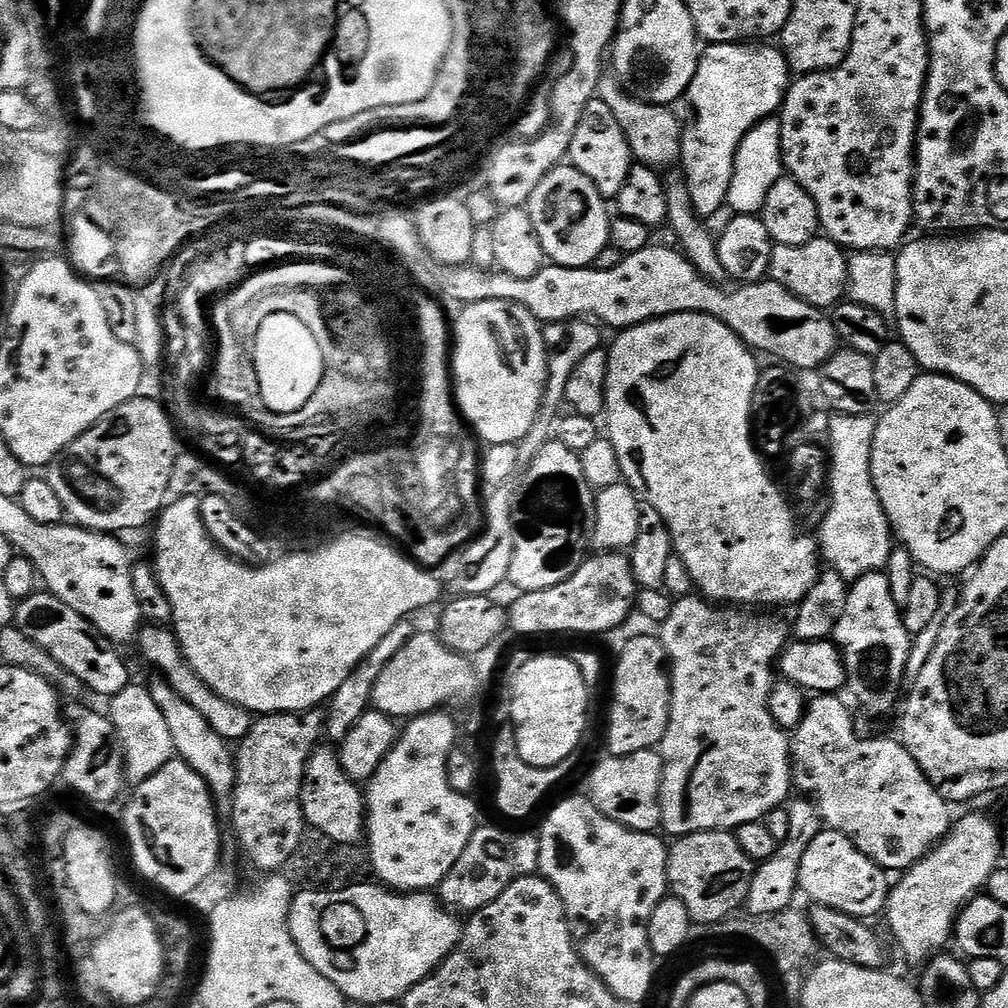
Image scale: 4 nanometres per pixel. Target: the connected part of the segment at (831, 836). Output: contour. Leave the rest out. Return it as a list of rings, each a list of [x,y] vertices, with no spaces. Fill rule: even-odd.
[[[821,830],[814,842],[806,846],[806,854],[802,854],[800,863],[799,891],[809,896],[809,901],[830,906],[848,916],[869,918],[885,911],[888,907],[890,891],[889,873],[875,864],[850,838],[841,832]]]

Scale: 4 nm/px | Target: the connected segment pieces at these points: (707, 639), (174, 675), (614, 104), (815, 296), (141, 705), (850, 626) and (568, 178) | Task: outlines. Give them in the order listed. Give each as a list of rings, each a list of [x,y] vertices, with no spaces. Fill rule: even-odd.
[[[693,594],[677,599],[670,610],[670,618],[659,625],[658,639],[668,651],[668,662],[672,678],[672,701],[670,702],[670,718],[666,726],[666,734],[660,740],[658,751],[664,769],[662,770],[662,786],[660,787],[660,828],[668,831],[672,838],[698,834],[699,832],[726,832],[735,830],[746,822],[763,820],[770,810],[783,808],[789,803],[794,792],[792,775],[792,741],[789,733],[770,718],[770,690],[774,683],[774,669],[777,667],[781,652],[790,643],[790,628],[776,616],[755,616],[755,611],[741,610],[736,606],[717,606],[699,595]]]
[[[144,626],[138,633],[138,645],[140,644],[140,656],[152,668],[157,668],[161,672],[161,677],[166,678],[167,683],[179,692],[180,697],[190,706],[194,706],[194,710],[198,710],[198,714],[202,714],[202,718],[206,718],[206,722],[210,722],[210,726],[221,736],[222,739],[229,742],[239,742],[246,738],[246,734],[250,734],[254,723],[253,713],[247,708],[230,703],[226,698],[222,698],[215,692],[211,686],[202,679],[193,668],[188,664],[188,660],[184,656],[184,651],[180,649],[180,644],[176,641],[176,633],[168,626]]]
[[[608,75],[600,81],[598,98],[606,102],[606,106],[610,106],[610,111],[614,113],[618,126],[622,126],[633,157],[647,168],[657,170],[665,170],[664,168],[670,167],[672,163],[675,165],[680,158],[682,120],[672,113],[671,107],[662,104],[648,104],[625,88],[615,75]]]
[[[817,238],[806,242],[806,246],[775,245],[768,271],[774,282],[802,298],[802,302],[821,310],[831,310],[845,299],[848,292],[848,263],[845,249],[833,240]]]
[[[130,684],[126,690],[111,697],[108,704],[110,706],[106,708],[106,714],[119,734],[123,750],[125,781],[135,788],[175,757],[173,735],[162,710],[146,686]]]
[[[883,571],[867,572],[862,578],[851,581],[846,610],[842,610],[834,633],[835,643],[844,657],[847,691],[852,691],[853,698],[876,716],[897,711],[906,684],[906,662],[912,649],[912,637],[904,625],[902,608],[898,596],[892,593],[891,583],[893,581]]]
[[[561,166],[550,170],[542,182],[530,194],[527,210],[530,222],[534,222],[534,230],[538,234],[538,242],[542,242],[545,257],[553,265],[566,268],[587,268],[595,265],[598,254],[609,247],[608,225],[610,215],[605,197],[577,168]]]

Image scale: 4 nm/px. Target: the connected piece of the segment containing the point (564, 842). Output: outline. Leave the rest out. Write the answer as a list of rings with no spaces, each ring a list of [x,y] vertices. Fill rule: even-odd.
[[[587,795],[568,796],[561,804],[556,804],[548,812],[548,817],[544,820],[544,825],[538,829],[540,837],[540,867],[539,875],[545,880],[549,880],[554,886],[554,890],[558,894],[558,898],[562,898],[562,906],[566,910],[566,918],[568,925],[572,931],[572,940],[576,944],[576,951],[580,953],[588,969],[597,976],[607,988],[614,993],[620,1000],[630,1002],[634,1006],[640,1006],[640,1003],[647,998],[652,992],[652,979],[656,976],[656,963],[658,957],[652,951],[650,946],[650,934],[648,927],[650,926],[650,914],[654,914],[654,906],[658,906],[658,902],[662,902],[665,896],[669,895],[668,887],[668,849],[667,843],[663,844],[659,840],[659,835],[650,832],[631,832],[626,826],[622,826],[618,822],[614,822],[610,818],[606,818],[606,814],[602,814],[588,799]]]

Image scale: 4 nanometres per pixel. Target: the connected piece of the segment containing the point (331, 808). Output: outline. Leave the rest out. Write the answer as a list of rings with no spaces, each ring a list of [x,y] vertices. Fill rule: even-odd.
[[[317,747],[304,769],[304,788],[300,792],[300,805],[304,808],[304,819],[309,829],[326,834],[326,838],[334,838],[334,842],[359,845],[366,836],[366,796],[361,785],[352,780],[342,770],[337,749]]]

